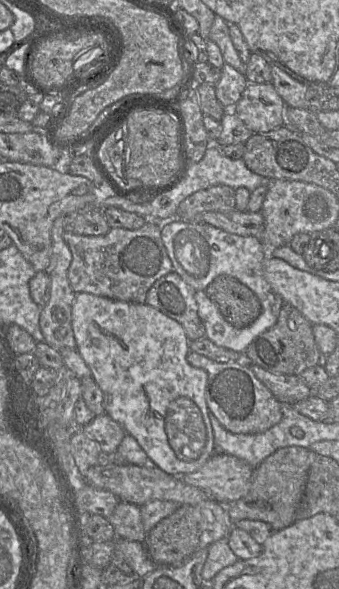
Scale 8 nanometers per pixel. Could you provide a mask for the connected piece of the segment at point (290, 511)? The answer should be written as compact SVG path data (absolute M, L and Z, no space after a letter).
M289 446L276 450L264 459L253 471L248 493L226 506L233 524L241 520L258 520L269 524L273 531L290 526L295 521L308 472L316 455L309 448Z

